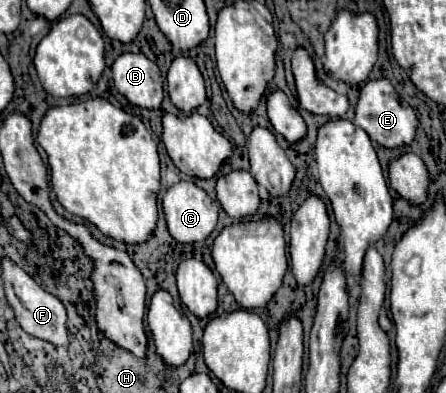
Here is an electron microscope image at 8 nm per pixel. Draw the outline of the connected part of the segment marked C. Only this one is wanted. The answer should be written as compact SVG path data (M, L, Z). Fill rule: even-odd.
M181 180L179 184L173 184L165 198L163 198L163 210L165 210L165 218L167 218L167 228L169 234L181 242L181 244L191 244L191 242L201 242L207 240L207 236L215 230L217 226L217 212L219 212L219 204L215 200L209 198L209 194L205 190L201 190L199 186L195 186L193 182L185 182Z

